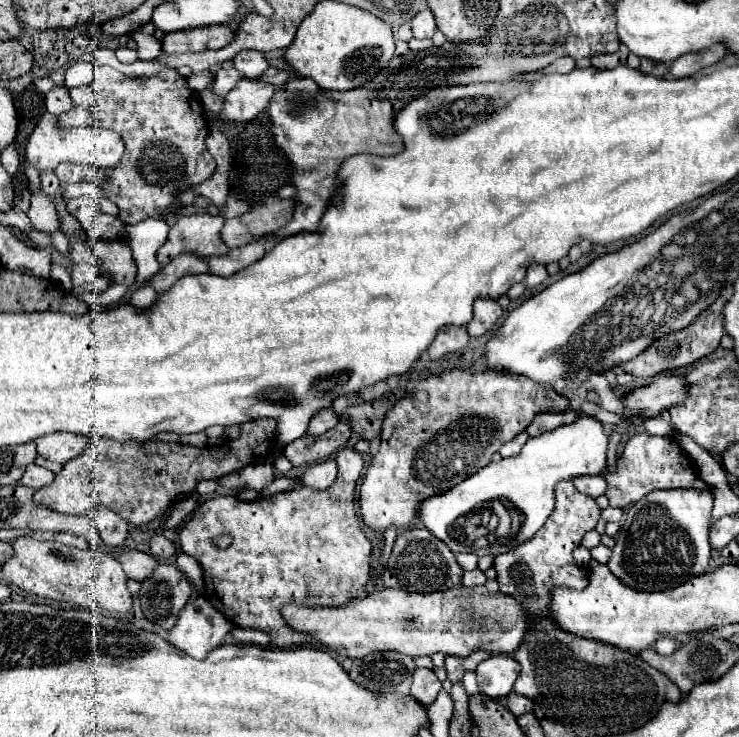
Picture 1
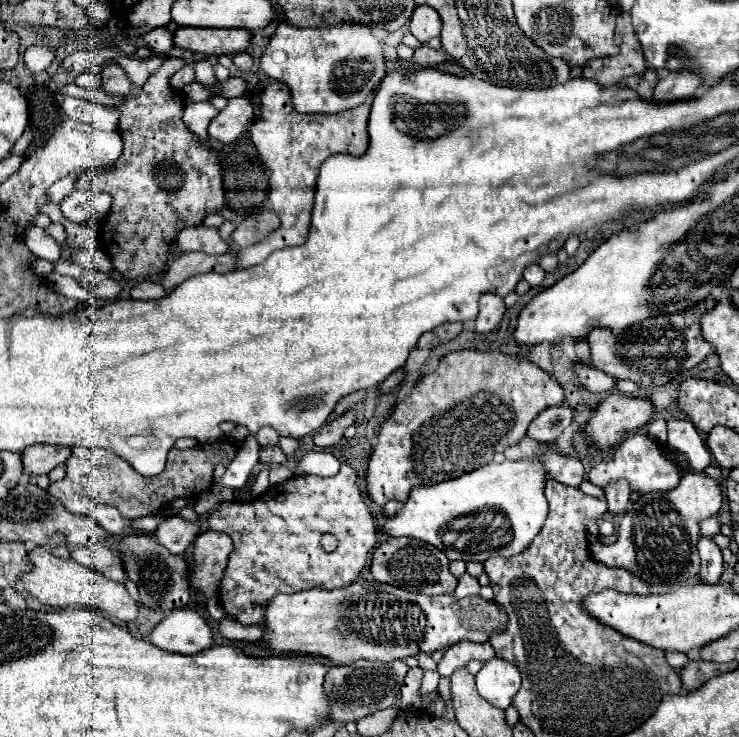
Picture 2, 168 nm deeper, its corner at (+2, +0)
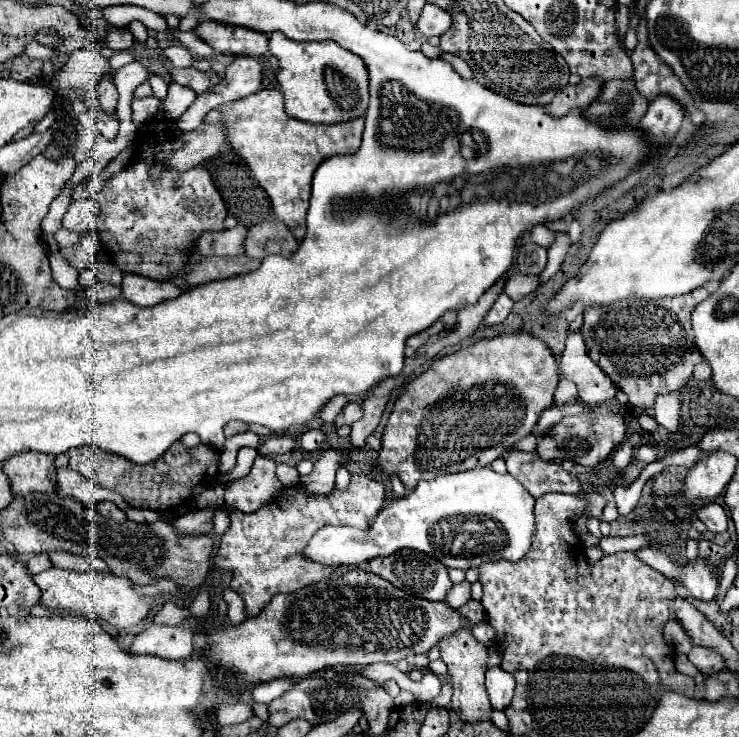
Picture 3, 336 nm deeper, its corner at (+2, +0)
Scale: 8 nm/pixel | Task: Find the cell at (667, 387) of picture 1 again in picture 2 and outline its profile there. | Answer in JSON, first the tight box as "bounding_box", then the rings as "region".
{"bounding_box":[582,393,652,449],"region":[[[612,393],[596,407],[594,415],[582,427],[582,433],[594,449],[610,449],[646,425],[650,417],[652,405],[646,399]]]}

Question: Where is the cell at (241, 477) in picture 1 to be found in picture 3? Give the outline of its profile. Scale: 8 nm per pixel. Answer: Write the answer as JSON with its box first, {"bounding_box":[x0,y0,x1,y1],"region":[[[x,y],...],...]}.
{"bounding_box":[276,465,300,485],"region":[[[278,465],[276,467],[276,477],[284,485],[296,485],[300,481],[300,475],[298,475],[296,467],[290,467],[290,465]]]}

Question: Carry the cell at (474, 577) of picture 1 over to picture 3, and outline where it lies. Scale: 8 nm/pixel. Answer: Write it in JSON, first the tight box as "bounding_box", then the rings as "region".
{"bounding_box":[446,581,470,609],"region":[[[462,581],[458,585],[454,585],[448,595],[446,595],[446,603],[452,607],[452,609],[460,609],[462,605],[466,605],[470,601],[470,583],[468,581]]]}

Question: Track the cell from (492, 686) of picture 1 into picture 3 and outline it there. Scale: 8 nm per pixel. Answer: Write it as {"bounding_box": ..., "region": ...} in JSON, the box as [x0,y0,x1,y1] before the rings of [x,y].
{"bounding_box":[486,667,514,711],"region":[[[492,667],[486,671],[486,691],[490,697],[490,703],[496,711],[504,711],[514,695],[514,675],[504,671],[502,667]]]}

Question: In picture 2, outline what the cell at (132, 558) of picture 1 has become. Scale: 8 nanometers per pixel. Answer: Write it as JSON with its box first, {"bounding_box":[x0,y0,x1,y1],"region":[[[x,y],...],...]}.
{"bounding_box":[70,543,126,583],"region":[[[104,543],[94,545],[92,549],[72,547],[70,557],[76,563],[80,563],[80,565],[84,565],[84,567],[88,567],[88,569],[92,569],[92,571],[96,571],[96,573],[100,573],[112,581],[120,581],[120,583],[126,581],[126,573],[122,569],[122,561],[120,561],[118,553]]]}

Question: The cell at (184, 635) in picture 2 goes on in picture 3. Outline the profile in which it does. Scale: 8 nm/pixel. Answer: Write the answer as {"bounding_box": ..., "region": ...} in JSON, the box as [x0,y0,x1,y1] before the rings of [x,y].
{"bounding_box":[132,625,194,659],"region":[[[150,625],[132,643],[132,653],[152,653],[164,659],[188,659],[194,649],[194,633],[182,625]]]}

